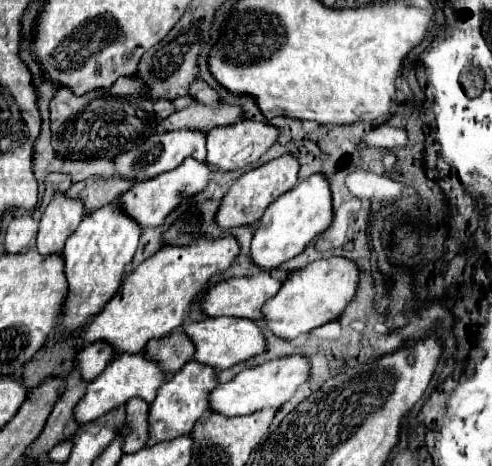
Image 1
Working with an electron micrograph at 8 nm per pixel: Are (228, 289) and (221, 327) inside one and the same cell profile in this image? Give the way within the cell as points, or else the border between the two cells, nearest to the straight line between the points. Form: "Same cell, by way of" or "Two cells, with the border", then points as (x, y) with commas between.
Two cells, with the border (208, 317), (218, 318), (230, 316), (235, 318), (246, 318), (255, 321), (256, 323)

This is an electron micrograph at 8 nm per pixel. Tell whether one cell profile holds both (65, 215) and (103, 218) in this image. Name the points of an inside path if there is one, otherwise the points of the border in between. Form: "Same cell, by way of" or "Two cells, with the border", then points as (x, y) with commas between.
Two cells, with the border (60, 254), (63, 251), (67, 238), (79, 227), (84, 216)

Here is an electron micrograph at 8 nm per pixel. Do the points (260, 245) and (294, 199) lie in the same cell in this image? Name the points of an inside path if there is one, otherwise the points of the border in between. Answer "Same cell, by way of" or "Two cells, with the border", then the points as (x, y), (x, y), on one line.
Same cell, by way of (260, 243), (266, 236)

